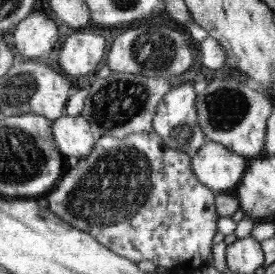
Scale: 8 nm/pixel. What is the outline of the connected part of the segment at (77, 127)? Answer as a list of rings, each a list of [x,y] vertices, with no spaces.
[[[83,116],[58,117],[52,129],[57,149],[72,161],[87,157],[96,145],[91,123]]]

